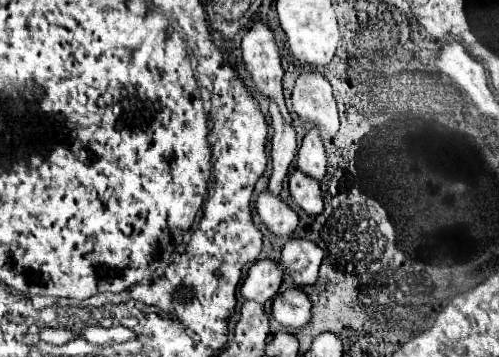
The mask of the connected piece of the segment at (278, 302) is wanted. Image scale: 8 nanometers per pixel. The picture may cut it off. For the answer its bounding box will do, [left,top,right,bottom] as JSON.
[272,289,310,333]

